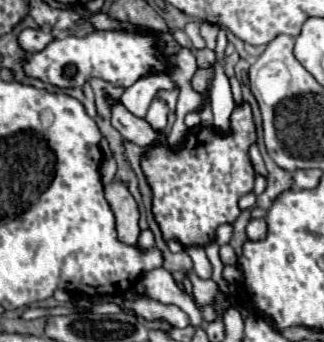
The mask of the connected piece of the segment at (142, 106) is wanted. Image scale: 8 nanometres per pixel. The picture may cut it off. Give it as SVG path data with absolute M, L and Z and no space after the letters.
M146 74L138 78L132 86L128 86L120 98L120 102L138 118L144 118L150 102L160 90L174 88L174 82L168 74Z

